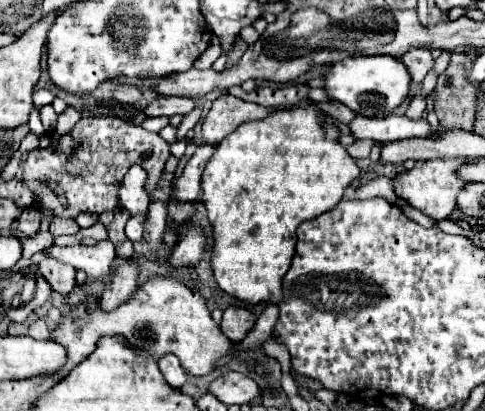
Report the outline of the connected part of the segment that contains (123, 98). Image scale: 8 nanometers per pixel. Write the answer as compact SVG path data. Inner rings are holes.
M120 84L116 90L114 90L114 98L118 102L124 102L124 104L136 104L138 100L142 100L144 96L144 88L136 88L134 84Z

